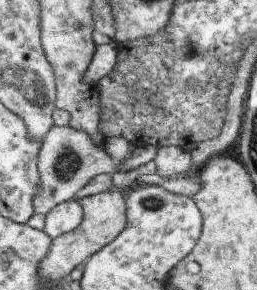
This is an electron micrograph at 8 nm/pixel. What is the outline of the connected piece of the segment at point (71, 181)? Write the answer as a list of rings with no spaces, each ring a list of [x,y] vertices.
[[[55,126],[51,128],[45,144],[41,144],[39,150],[39,172],[41,173],[41,190],[33,198],[36,213],[49,215],[56,207],[72,199],[86,188],[97,176],[112,174],[118,171],[125,172],[133,170],[154,160],[159,146],[143,145],[137,146],[135,152],[127,160],[119,165],[116,161],[83,130],[75,130],[71,126]]]

